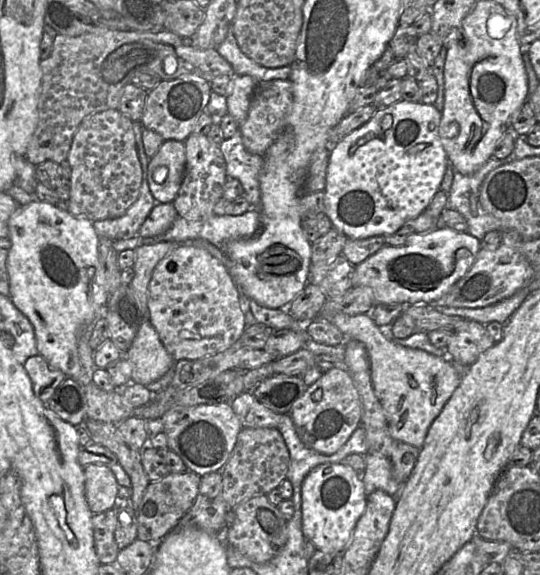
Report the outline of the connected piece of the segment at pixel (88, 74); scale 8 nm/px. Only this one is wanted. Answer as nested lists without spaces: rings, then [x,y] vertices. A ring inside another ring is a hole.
[[[109,30],[79,36],[58,33],[50,55],[41,59],[40,67],[38,123],[26,152],[27,161],[34,165],[46,160],[58,164],[66,160],[81,122],[91,114],[117,109],[122,88],[137,72],[156,74],[161,80],[191,74],[209,83],[217,76],[237,76],[216,49],[183,45],[182,38],[168,30],[157,33]]]

